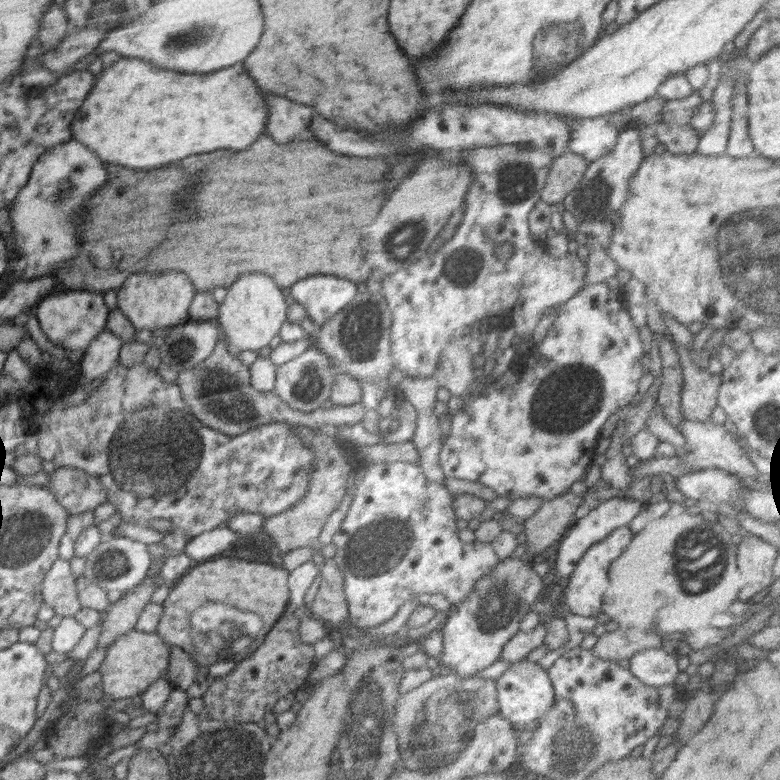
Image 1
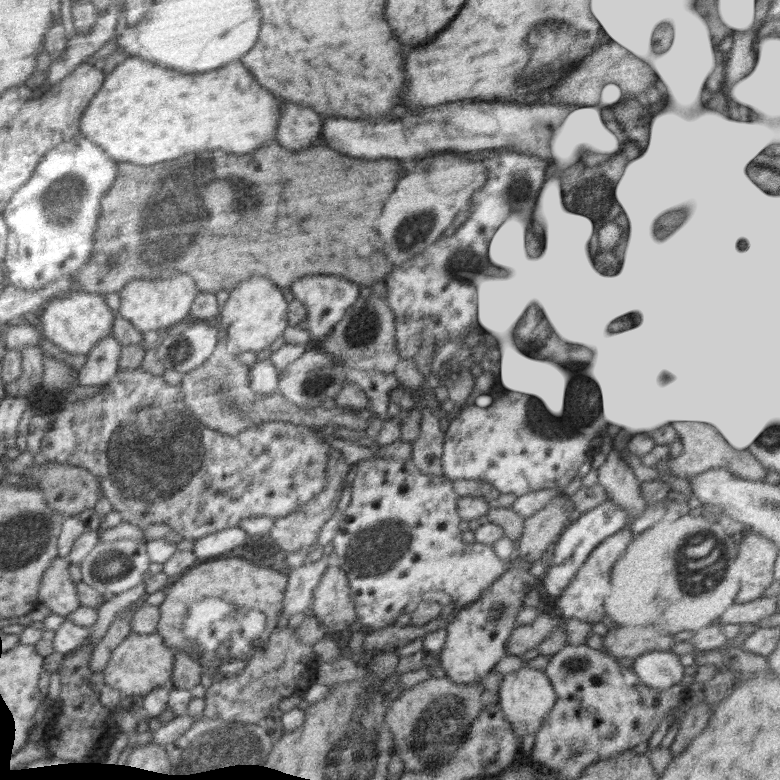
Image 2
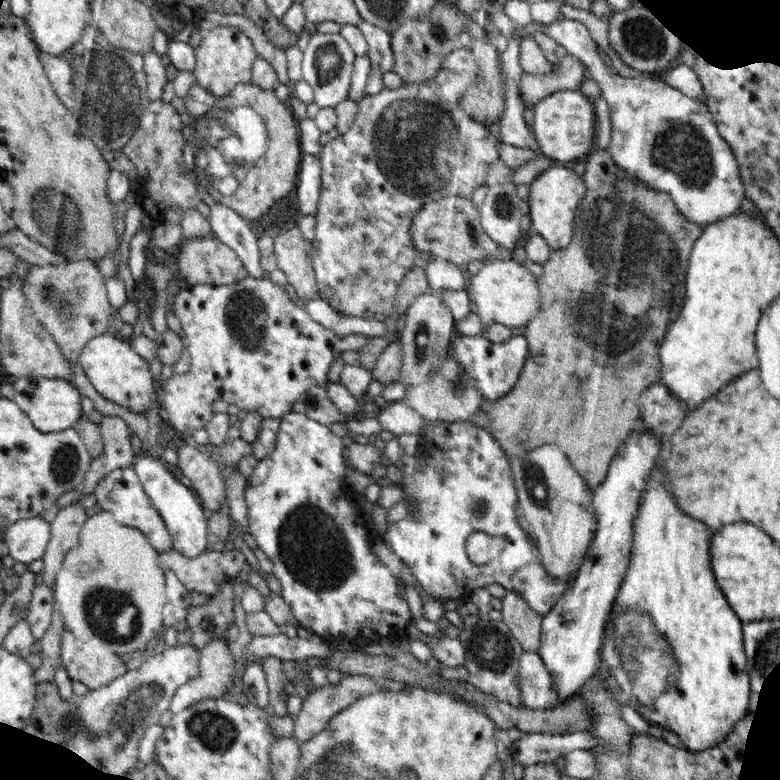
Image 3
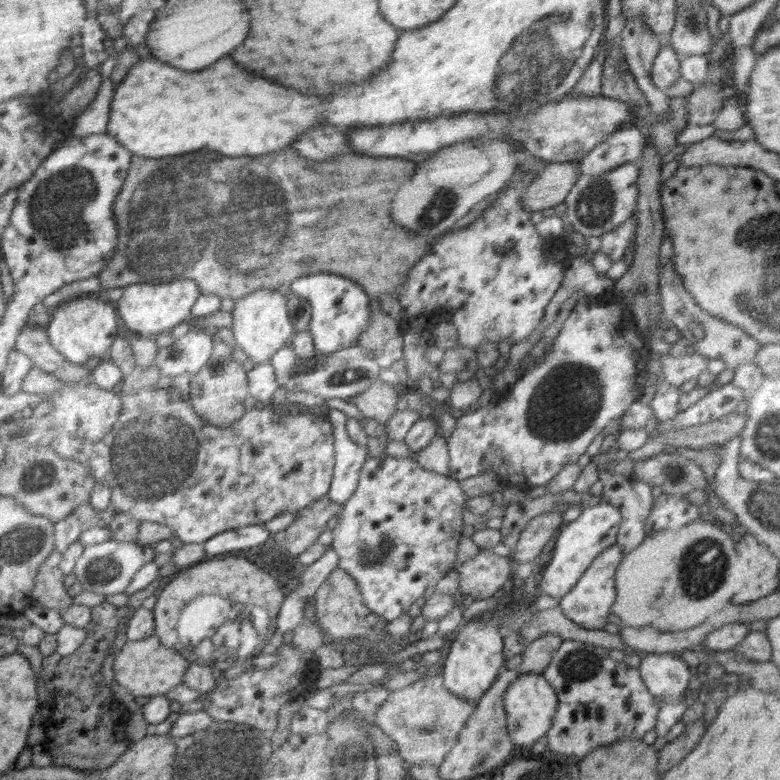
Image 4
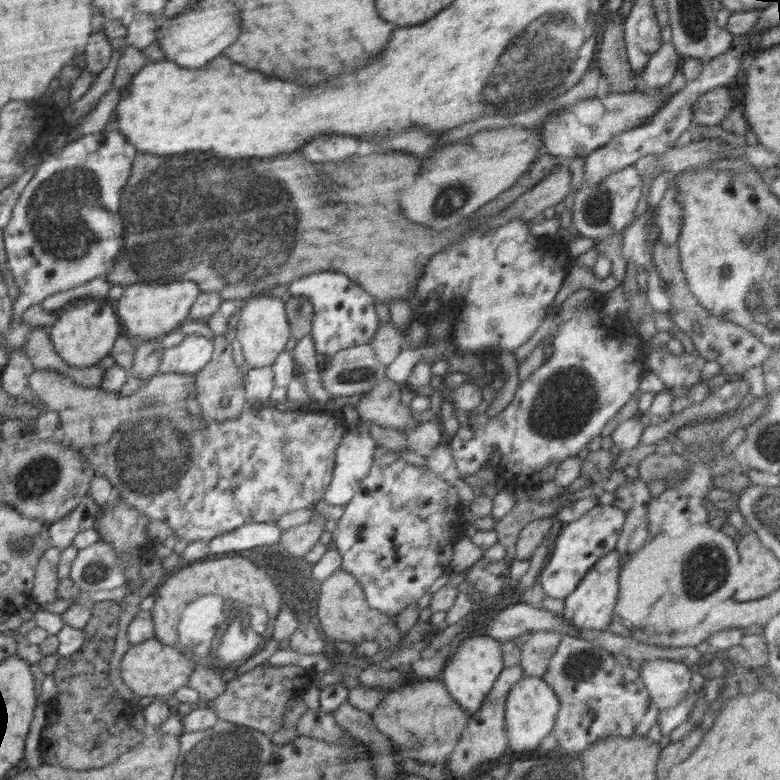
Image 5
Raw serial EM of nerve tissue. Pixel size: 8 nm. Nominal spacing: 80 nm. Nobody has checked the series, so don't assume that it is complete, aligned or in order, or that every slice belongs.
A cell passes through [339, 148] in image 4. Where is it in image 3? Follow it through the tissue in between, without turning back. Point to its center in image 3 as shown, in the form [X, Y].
[660, 411]

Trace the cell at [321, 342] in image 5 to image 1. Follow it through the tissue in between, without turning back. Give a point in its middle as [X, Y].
[325, 296]

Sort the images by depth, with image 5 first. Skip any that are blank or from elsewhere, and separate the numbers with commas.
5, 4, 3, 2, 1

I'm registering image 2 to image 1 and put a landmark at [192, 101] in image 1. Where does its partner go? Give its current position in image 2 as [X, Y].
[192, 101]

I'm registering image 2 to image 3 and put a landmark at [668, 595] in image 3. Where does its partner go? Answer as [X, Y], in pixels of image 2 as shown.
[478, 56]

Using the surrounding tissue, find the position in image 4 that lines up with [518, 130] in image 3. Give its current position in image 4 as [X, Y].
[101, 366]

